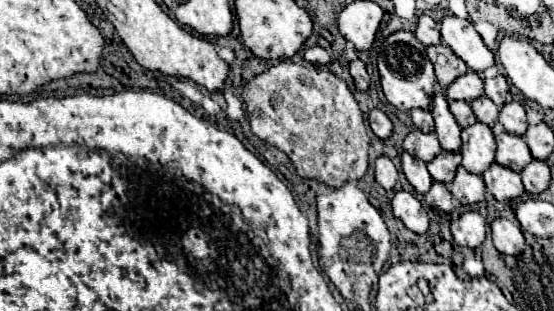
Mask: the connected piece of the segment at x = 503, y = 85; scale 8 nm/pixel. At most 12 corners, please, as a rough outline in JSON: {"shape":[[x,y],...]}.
{"shape":[[503,75],[485,79],[485,95],[503,107],[509,85]]}

